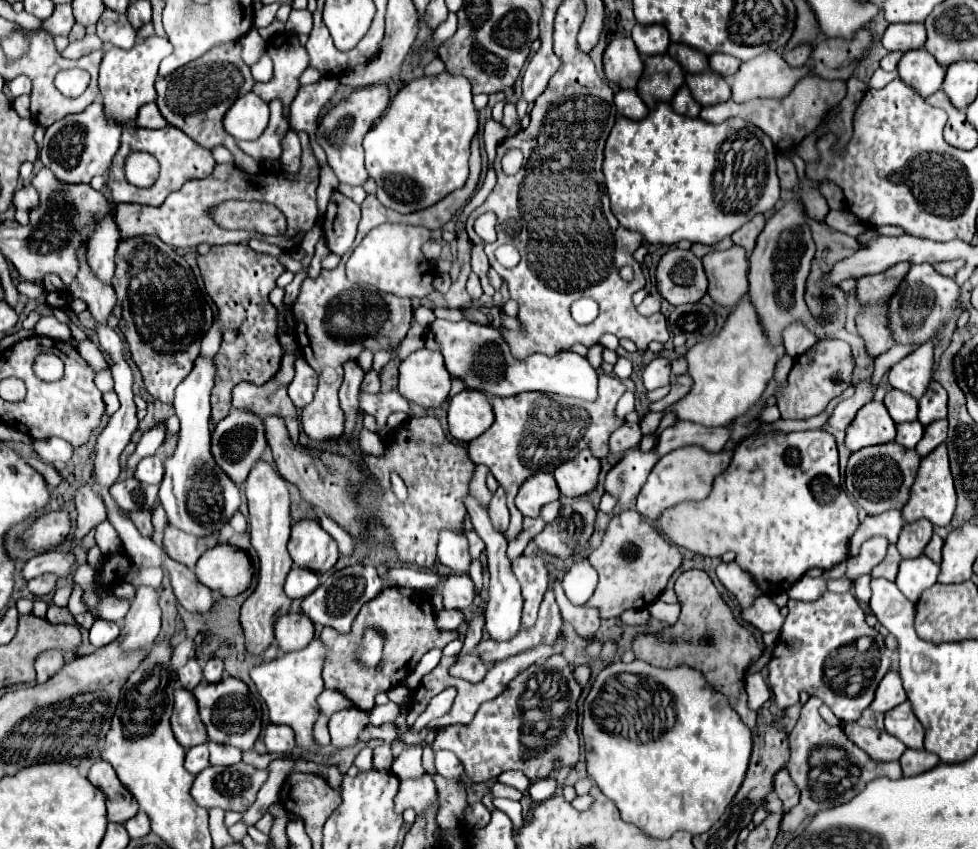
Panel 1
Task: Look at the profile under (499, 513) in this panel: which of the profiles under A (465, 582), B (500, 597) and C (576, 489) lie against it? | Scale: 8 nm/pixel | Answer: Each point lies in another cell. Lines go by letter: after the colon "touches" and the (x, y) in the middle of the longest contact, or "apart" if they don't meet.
A: apart
B: touches (492, 521)
C: apart

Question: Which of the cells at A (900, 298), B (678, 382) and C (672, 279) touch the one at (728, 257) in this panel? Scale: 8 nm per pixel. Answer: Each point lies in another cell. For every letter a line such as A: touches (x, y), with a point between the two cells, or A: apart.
A: apart
B: apart
C: touches (705, 276)

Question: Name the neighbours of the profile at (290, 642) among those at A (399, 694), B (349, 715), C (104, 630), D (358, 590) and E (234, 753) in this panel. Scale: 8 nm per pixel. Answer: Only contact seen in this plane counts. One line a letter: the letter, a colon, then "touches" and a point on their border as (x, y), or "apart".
A: apart
B: apart
C: apart
D: touches (308, 617)
E: apart

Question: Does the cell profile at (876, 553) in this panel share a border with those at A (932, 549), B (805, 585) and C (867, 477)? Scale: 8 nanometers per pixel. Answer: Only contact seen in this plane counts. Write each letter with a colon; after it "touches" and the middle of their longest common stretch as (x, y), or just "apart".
A: apart
B: touches (846, 566)
C: apart

